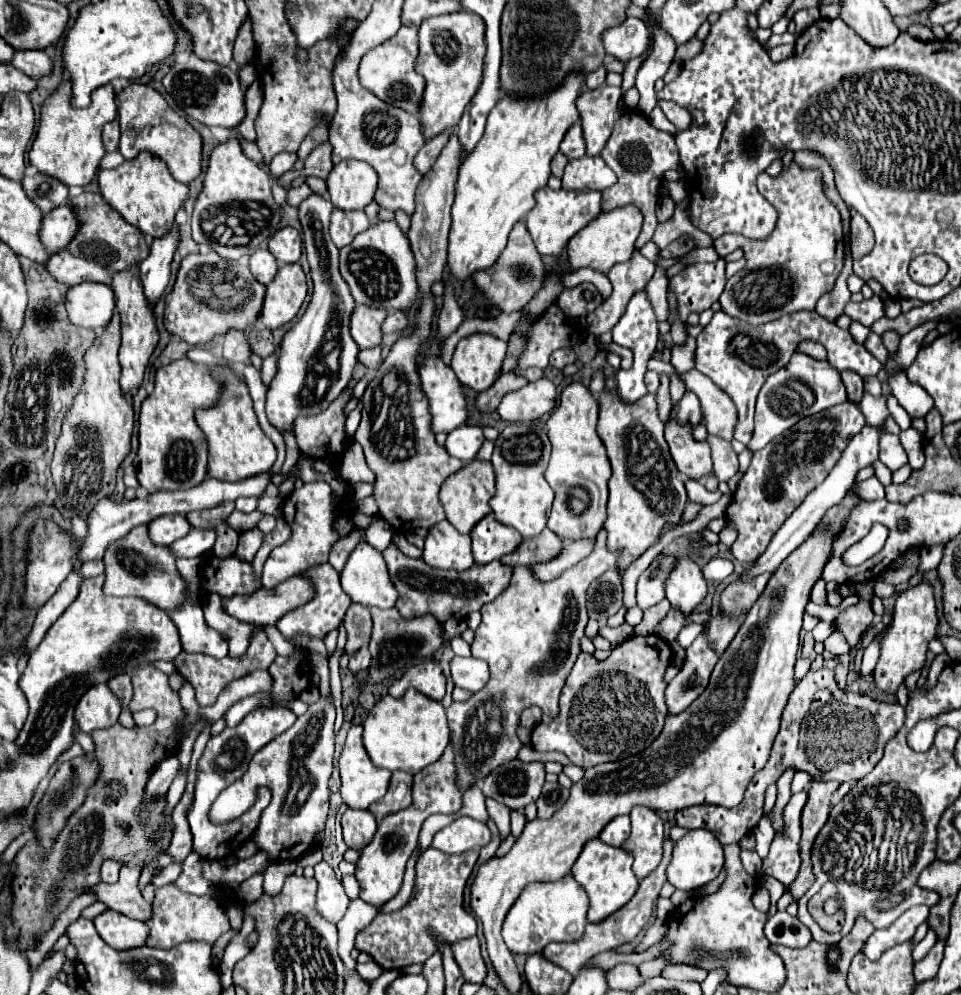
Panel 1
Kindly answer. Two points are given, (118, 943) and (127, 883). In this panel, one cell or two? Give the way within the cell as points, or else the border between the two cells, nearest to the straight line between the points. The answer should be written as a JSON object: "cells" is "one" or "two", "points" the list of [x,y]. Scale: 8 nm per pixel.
{"cells":"two","points":[[107,909],[115,910],[116,912],[120,912],[120,914],[125,914],[126,916],[129,916],[130,918],[136,920],[145,921]]}

